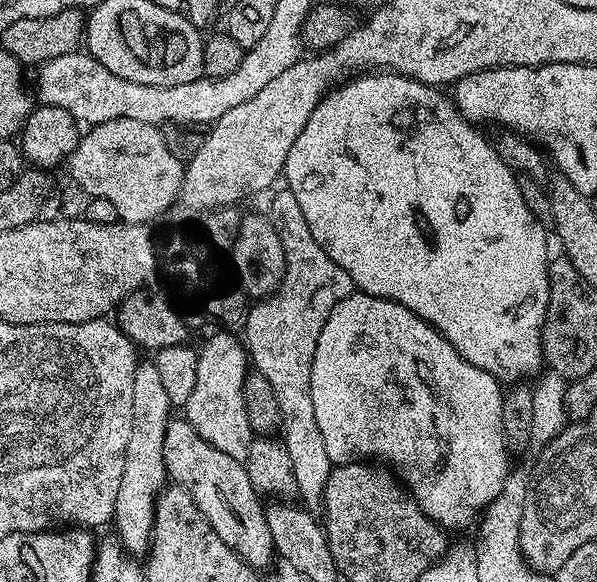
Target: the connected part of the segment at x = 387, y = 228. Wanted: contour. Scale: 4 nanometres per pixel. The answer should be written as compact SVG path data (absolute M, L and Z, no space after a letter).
M375 70L370 74L359 74L348 80L351 80L348 84L340 83L338 86L332 87L327 95L323 97L323 101L315 107L313 114L309 114L309 122L305 122L305 130L301 130L301 134L297 134L297 142L293 142L293 150L289 150L289 158L283 167L283 176L285 181L287 180L286 187L293 194L297 194L297 202L301 205L301 211L305 214L305 222L309 222L309 230L313 230L313 238L317 238L317 246L321 246L321 250L325 250L325 254L329 254L329 258L333 258L333 262L337 262L337 266L341 266L341 270L345 270L349 274L352 285L358 291L370 296L376 296L377 298L392 300L409 310L413 310L413 314L417 314L422 320L433 325L470 364L485 370L489 374L493 374L495 380L510 386L526 381L528 379L526 376L532 375L531 377L534 377L545 364L543 358L543 319L549 306L549 274L547 273L547 265L549 263L549 255L547 256L548 229L531 213L529 206L525 206L525 198L521 198L521 190L519 189L516 173L512 172L509 166L505 166L505 162L497 154L494 143L490 139L486 140L479 133L482 131L460 114L459 107L455 105L454 99L448 93L446 96L443 93L446 91L440 90L436 85L422 84L420 80L414 80L412 76L400 76L390 70Z

